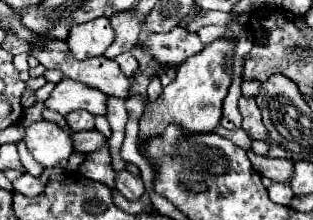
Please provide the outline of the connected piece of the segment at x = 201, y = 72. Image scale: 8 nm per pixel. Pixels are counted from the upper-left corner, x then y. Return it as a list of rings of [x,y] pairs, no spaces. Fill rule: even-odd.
[[[218,38],[178,67],[176,79],[168,87],[164,87],[160,99],[150,103],[150,107],[146,107],[144,115],[140,117],[140,141],[162,133],[164,127],[170,123],[178,123],[186,131],[216,129],[222,117],[222,101],[230,87],[230,73],[226,69],[224,53],[235,45],[236,43],[231,39]]]

